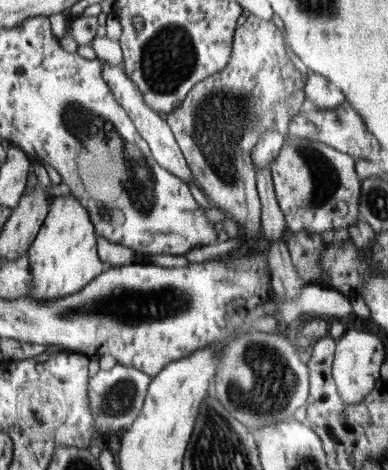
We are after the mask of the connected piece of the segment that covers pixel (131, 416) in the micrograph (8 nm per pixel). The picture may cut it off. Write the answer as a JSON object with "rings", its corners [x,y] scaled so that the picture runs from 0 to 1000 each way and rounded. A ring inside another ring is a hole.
{"rings":[[[304,770],[289,785],[255,785],[242,800],[229,802],[227,868],[242,885],[242,915],[247,915],[247,923],[237,930],[237,945],[265,940],[271,919],[322,915],[345,900],[345,891],[361,881],[371,862],[387,811],[392,811],[392,800]]]}

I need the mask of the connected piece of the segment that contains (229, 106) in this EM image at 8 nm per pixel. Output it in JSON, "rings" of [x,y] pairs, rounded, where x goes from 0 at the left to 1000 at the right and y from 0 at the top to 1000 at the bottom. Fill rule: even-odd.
{"rings":[[[644,32],[624,55],[608,60],[588,138],[505,179],[464,226],[425,243],[423,251],[461,306],[503,391],[546,434],[577,453],[588,451],[595,466],[613,474],[616,500],[647,511],[675,500],[673,426],[660,396],[657,353],[647,340],[652,311],[686,274],[706,274],[737,289],[747,257],[773,243],[786,211],[781,160],[737,117],[732,79],[742,79],[742,72],[732,72],[732,64],[722,64],[706,45]]]}

